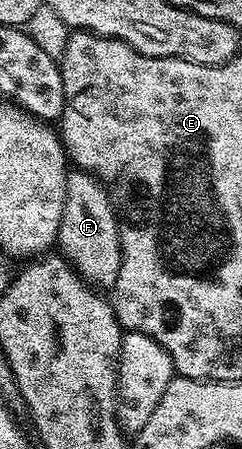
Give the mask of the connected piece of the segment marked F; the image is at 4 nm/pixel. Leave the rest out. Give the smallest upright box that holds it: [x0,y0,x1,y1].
[56,170,122,289]

